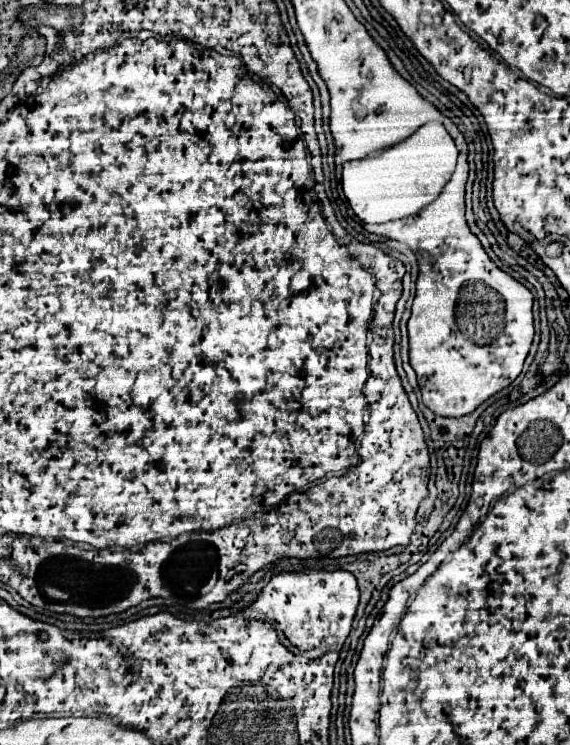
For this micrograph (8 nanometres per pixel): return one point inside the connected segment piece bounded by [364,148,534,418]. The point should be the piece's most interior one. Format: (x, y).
(471, 327)

